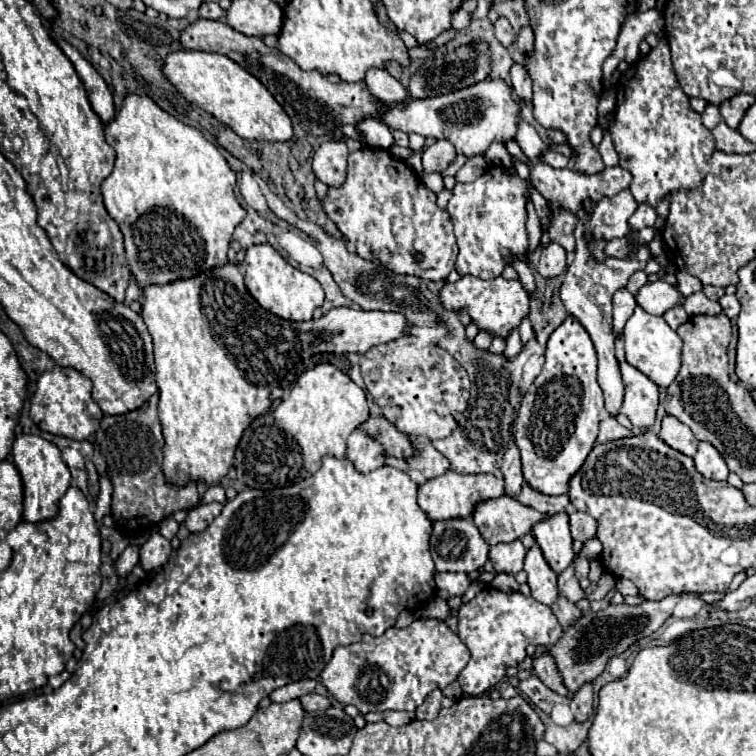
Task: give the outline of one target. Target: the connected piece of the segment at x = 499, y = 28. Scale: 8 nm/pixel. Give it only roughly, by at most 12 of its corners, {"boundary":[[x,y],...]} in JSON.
{"boundary":[[505,17],[495,21],[495,37],[507,47],[515,33]]}

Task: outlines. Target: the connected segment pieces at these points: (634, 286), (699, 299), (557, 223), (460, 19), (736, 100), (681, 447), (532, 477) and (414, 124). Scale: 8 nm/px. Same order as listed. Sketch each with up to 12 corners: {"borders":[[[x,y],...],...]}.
{"borders":[[[644,270],[635,272],[626,289],[634,296],[647,283]],[[703,293],[687,297],[683,309],[689,317],[721,315],[719,303]],[[553,207],[553,225],[543,231],[541,245],[557,241],[565,251],[575,249],[577,217]],[[459,7],[453,13],[453,27],[465,29],[471,25],[471,15]],[[739,93],[725,101],[721,117],[737,129],[747,109],[755,103],[753,95]],[[665,415],[659,437],[693,457],[697,441],[687,425]],[[569,315],[521,399],[523,479],[565,495],[603,409],[595,347]],[[503,81],[383,105],[389,129],[483,155],[515,137],[519,105]]]}

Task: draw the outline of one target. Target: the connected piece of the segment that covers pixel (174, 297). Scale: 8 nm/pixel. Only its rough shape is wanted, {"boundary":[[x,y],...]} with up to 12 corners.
{"boundary":[[235,263],[143,287],[163,473],[219,483],[295,363],[401,313],[285,321]]}

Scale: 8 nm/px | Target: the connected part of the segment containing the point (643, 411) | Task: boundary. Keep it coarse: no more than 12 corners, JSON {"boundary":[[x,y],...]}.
{"boundary":[[627,361],[621,365],[621,413],[633,427],[655,421],[657,385]]}

